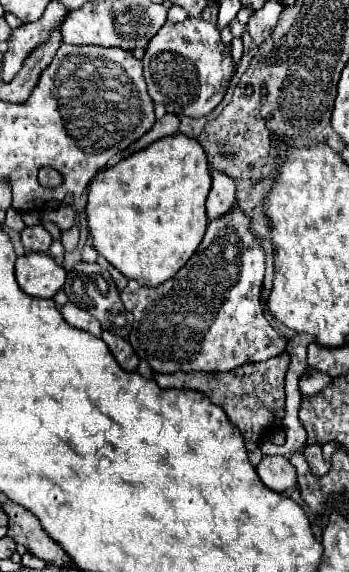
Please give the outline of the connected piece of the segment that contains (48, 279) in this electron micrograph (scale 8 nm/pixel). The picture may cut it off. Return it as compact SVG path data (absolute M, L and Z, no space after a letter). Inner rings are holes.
M30 252L16 260L16 282L18 286L38 298L52 298L66 280L66 270L44 252Z

